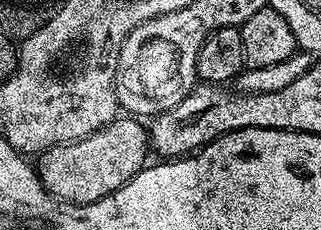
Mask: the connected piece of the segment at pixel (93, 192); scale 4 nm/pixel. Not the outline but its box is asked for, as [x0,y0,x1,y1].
[34,118,150,204]

